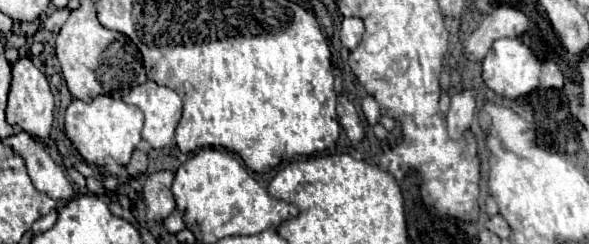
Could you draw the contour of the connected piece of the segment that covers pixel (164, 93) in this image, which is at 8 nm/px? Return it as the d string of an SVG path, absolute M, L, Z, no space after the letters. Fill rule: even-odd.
M146 81L144 85L134 87L124 101L140 107L144 113L142 139L146 139L154 149L174 143L174 129L182 117L182 99L176 91Z

